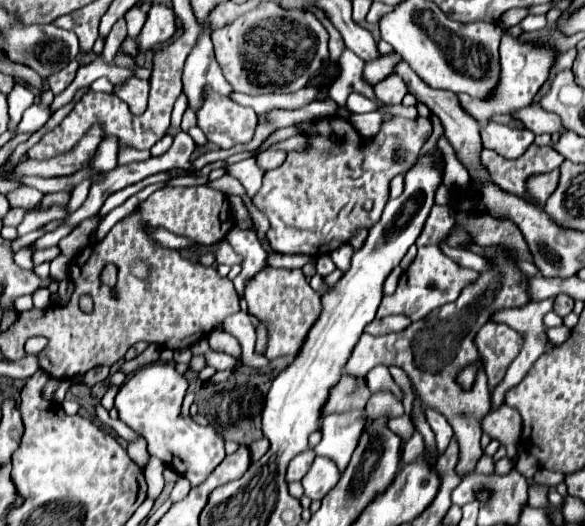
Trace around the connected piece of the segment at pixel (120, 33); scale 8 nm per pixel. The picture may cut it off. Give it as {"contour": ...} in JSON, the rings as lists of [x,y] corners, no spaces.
{"contour":[[[122,17],[122,19],[118,19],[114,23],[114,27],[110,29],[110,33],[106,37],[106,45],[104,45],[104,57],[106,57],[106,61],[112,61],[114,59],[116,51],[122,45],[124,39],[126,39],[126,19]]]}

